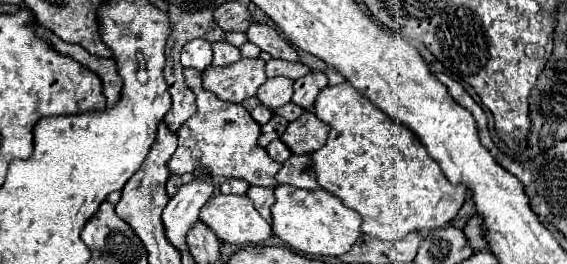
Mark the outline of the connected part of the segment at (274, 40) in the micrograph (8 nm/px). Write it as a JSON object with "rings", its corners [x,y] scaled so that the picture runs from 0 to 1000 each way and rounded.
{"rings":[[[444,87],[441,110],[434,117],[437,155],[455,170],[462,193],[476,201],[483,223],[501,223],[501,231],[526,231],[526,201],[515,170],[508,170],[504,148],[497,148],[487,110],[473,95],[455,95]]]}

